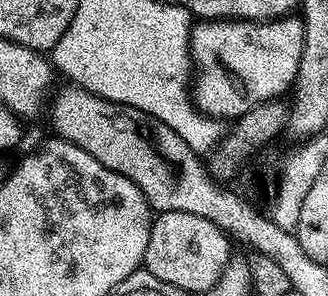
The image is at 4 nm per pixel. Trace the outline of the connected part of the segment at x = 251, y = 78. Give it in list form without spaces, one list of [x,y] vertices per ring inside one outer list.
[[[285,17],[262,23],[254,23],[247,19],[200,21],[193,26],[191,45],[196,106],[207,115],[236,121],[241,115],[254,109],[254,105],[283,96],[283,91],[287,87],[289,90],[295,84],[304,48],[304,20],[300,17]]]

